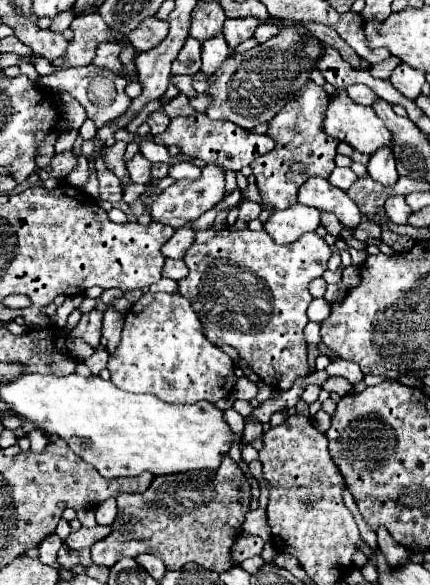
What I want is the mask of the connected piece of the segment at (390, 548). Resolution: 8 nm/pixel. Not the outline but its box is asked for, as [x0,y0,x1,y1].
[377,528,409,564]

